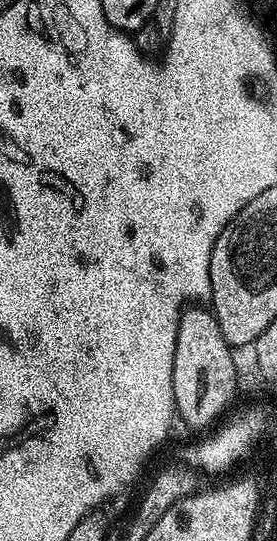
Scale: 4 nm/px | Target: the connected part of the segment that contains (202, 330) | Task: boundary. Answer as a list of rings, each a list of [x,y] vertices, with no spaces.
[[[193,304],[181,311],[175,336],[175,364],[171,368],[176,417],[180,421],[182,418],[187,425],[194,426],[197,430],[204,426],[212,427],[237,394],[237,362],[233,359],[234,351],[223,336],[212,309],[205,307],[204,310],[203,307],[201,304]]]

